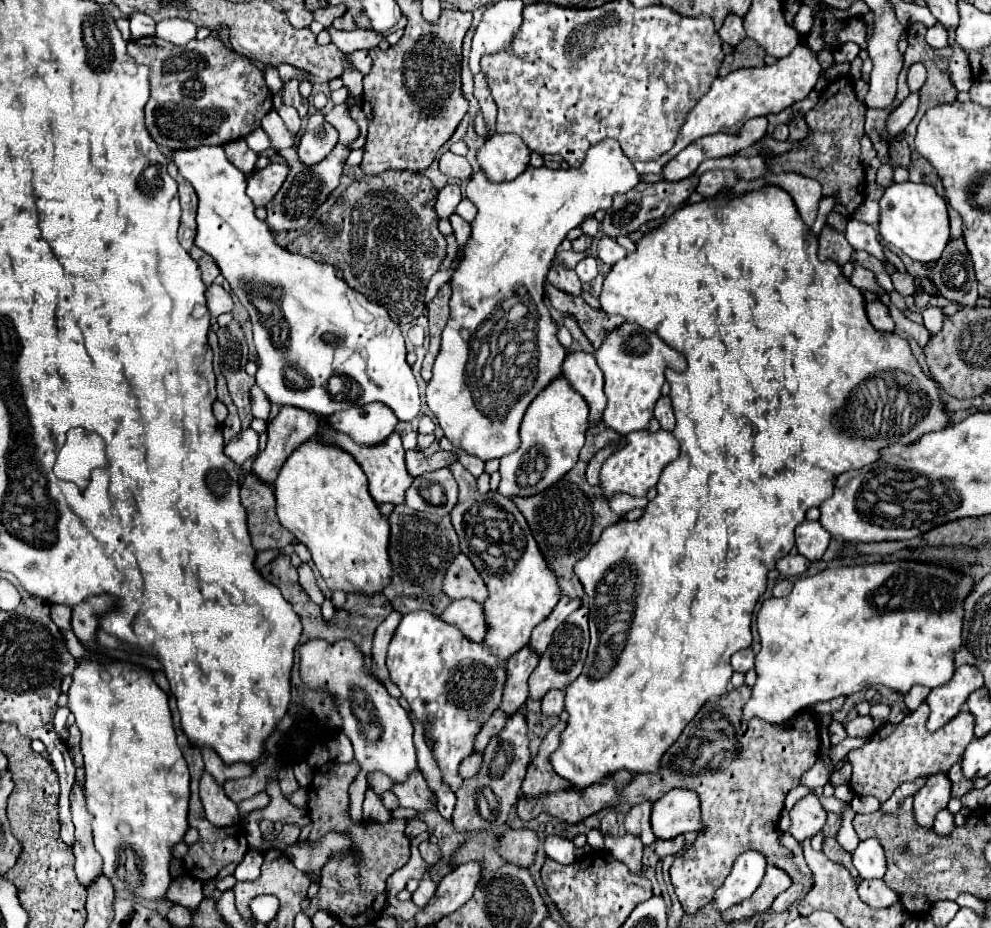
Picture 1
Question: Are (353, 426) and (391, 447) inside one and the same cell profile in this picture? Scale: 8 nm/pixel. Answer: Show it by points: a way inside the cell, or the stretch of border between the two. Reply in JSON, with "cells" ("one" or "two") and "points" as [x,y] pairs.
{"cells":"two","points":[[326,418],[332,425],[332,428],[346,433],[353,441],[364,446],[376,445],[384,441],[395,431]]}

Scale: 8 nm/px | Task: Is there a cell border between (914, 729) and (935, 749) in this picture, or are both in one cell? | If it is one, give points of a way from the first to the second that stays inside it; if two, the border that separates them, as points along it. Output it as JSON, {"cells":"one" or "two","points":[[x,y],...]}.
{"cells":"one","points":[[918,747]]}

